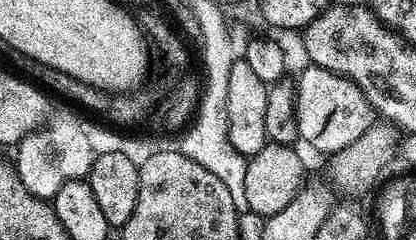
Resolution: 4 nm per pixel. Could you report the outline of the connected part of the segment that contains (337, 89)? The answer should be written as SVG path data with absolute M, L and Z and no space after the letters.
M310 64L296 76L294 110L301 143L311 144L318 152L333 154L352 146L372 123L372 109L364 94L347 76Z

